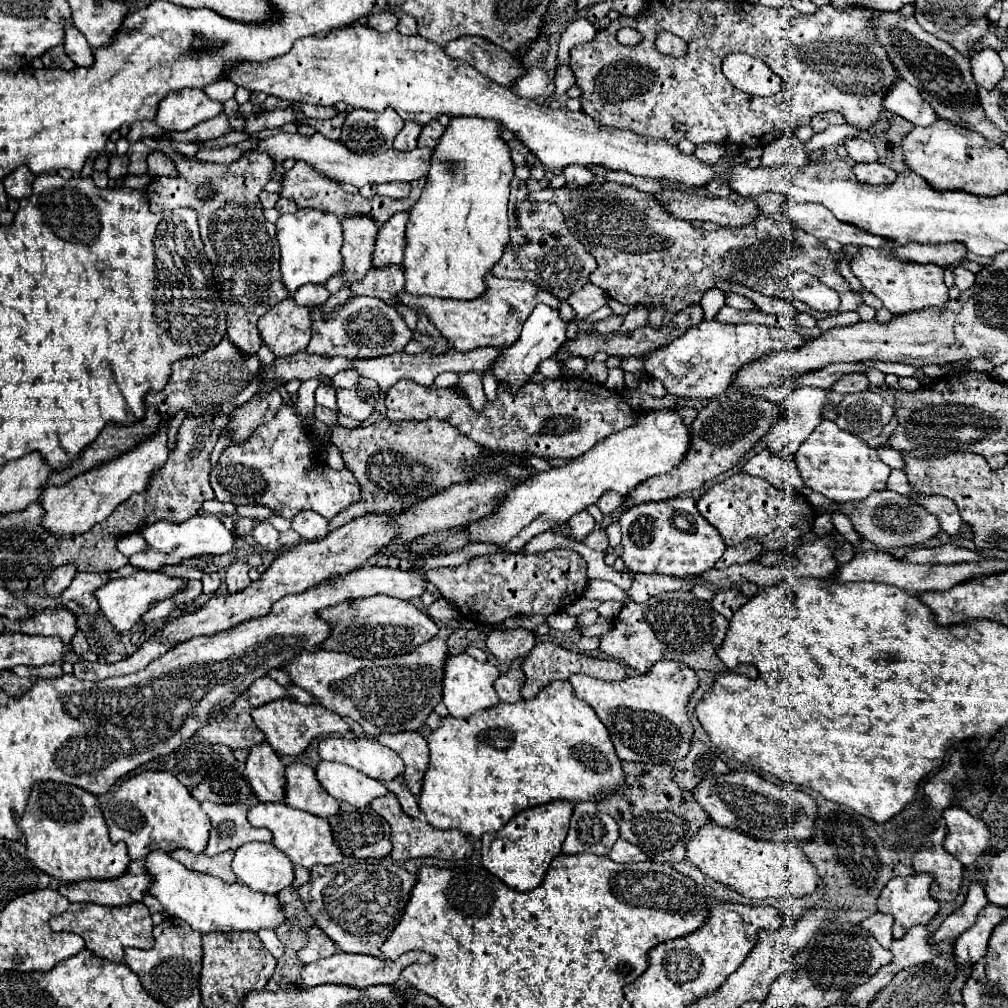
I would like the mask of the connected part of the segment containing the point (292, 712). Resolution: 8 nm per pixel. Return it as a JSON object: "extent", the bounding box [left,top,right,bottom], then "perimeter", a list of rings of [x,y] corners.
{"extent":[252,700,350,756],"perimeter":[[[274,700],[268,704],[262,704],[260,708],[252,710],[252,718],[256,720],[256,726],[266,734],[266,742],[278,752],[278,754],[288,754],[296,756],[306,750],[310,740],[318,736],[346,736],[350,732],[350,726],[344,722],[342,716],[328,712],[320,704],[300,704],[296,700]]]}

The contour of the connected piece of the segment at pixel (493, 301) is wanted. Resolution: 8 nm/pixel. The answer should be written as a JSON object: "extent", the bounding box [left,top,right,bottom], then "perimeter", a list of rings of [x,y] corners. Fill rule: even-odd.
{"extent":[396,274,560,352],"perimeter":[[[492,274],[484,276],[486,292],[480,298],[474,300],[450,300],[450,298],[432,298],[432,296],[412,296],[406,290],[396,294],[396,302],[402,306],[408,306],[418,316],[426,316],[430,324],[434,324],[442,338],[452,344],[454,350],[468,352],[482,346],[512,346],[522,330],[522,324],[530,316],[532,308],[536,304],[548,304],[552,308],[558,308],[560,300],[552,296],[550,292],[544,292],[536,288],[536,284],[526,280],[504,280],[496,278]]]}

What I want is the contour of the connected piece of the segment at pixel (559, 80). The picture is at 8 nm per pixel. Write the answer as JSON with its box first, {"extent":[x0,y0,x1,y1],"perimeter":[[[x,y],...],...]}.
{"extent":[548,68,576,100],"perimeter":[[[556,68],[556,90],[554,90],[554,94],[552,94],[548,100],[566,94],[566,90],[572,88],[574,84],[576,84],[576,82],[574,82],[574,76],[572,76],[570,68]]]}

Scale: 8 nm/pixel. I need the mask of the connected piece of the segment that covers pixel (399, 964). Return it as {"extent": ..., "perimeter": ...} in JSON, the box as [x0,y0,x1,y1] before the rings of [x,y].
{"extent":[300,950,432,988],"perimeter":[[[338,950],[336,954],[332,954],[330,958],[322,958],[310,964],[302,966],[302,982],[300,988],[312,988],[312,986],[320,986],[320,984],[342,984],[342,986],[350,986],[350,988],[366,988],[366,986],[374,986],[374,984],[388,984],[392,986],[402,968],[406,968],[408,964],[420,962],[420,964],[428,964],[432,960],[430,954],[422,952],[422,950],[410,950],[406,954],[402,954],[396,960],[386,960],[386,958],[374,958],[374,956],[364,956],[364,954],[346,954],[342,950]]]}

